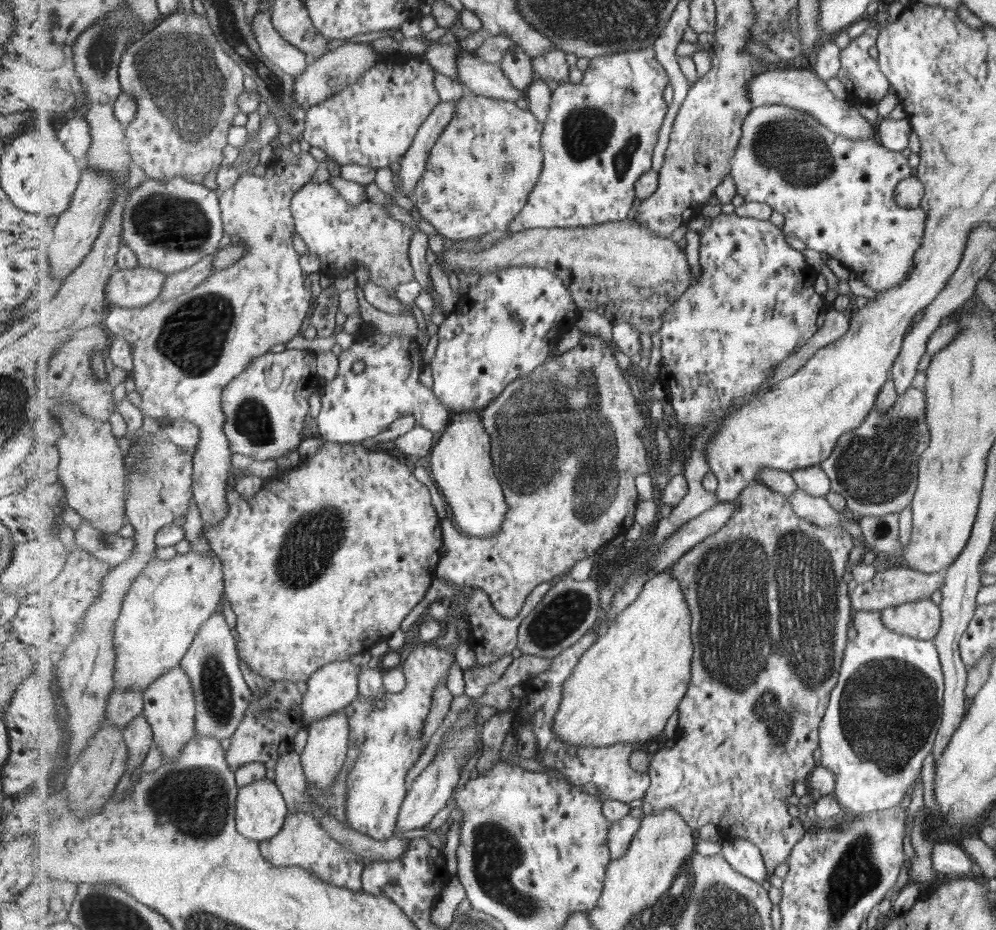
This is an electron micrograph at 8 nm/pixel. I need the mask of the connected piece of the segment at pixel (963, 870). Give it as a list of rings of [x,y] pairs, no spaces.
[[[935,842],[931,847],[931,866],[940,876],[962,876],[976,871],[975,864],[958,846]]]

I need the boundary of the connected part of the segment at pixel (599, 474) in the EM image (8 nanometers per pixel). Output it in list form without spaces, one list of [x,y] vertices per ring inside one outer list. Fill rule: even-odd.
[[[587,332],[578,345],[564,353],[552,355],[542,366],[539,366],[531,375],[517,379],[504,390],[504,393],[497,397],[491,404],[482,411],[485,428],[492,436],[492,457],[496,468],[497,478],[500,479],[504,488],[506,501],[508,502],[507,518],[501,525],[499,532],[489,538],[479,539],[476,536],[463,534],[455,528],[451,520],[443,519],[441,522],[444,532],[444,545],[447,548],[447,555],[440,559],[437,577],[449,579],[454,584],[478,587],[483,589],[490,596],[490,601],[505,618],[515,618],[520,612],[527,597],[540,584],[549,581],[556,581],[565,576],[579,561],[589,557],[596,557],[609,544],[619,541],[621,536],[633,526],[636,521],[636,509],[638,507],[639,490],[636,485],[636,478],[639,475],[649,472],[649,460],[647,460],[647,448],[643,444],[644,439],[639,437],[639,432],[647,426],[637,400],[633,396],[633,390],[619,368],[617,360],[611,349],[605,345],[603,338]]]

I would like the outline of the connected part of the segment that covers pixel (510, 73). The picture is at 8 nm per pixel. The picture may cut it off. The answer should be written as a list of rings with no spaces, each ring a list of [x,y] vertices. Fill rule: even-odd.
[[[521,46],[510,48],[500,65],[517,90],[526,92],[530,84],[533,83],[534,64],[532,58]]]

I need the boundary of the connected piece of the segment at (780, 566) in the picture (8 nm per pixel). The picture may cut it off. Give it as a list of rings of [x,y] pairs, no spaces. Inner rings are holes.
[[[759,480],[753,481],[747,489],[743,490],[736,502],[740,504],[741,510],[739,510],[739,512],[737,512],[737,514],[735,514],[735,516],[729,522],[727,522],[727,524],[722,527],[719,532],[711,534],[710,537],[706,538],[700,545],[695,546],[679,562],[676,562],[675,566],[672,566],[672,568],[670,569],[670,572],[673,573],[673,576],[681,581],[682,589],[684,590],[684,593],[688,598],[689,606],[692,608],[692,615],[694,616],[692,633],[693,642],[697,646],[697,656],[695,656],[694,654],[693,657],[693,678],[692,682],[690,682],[688,694],[686,694],[686,697],[684,698],[684,700],[681,701],[681,704],[678,706],[678,712],[680,713],[680,726],[678,729],[678,734],[675,737],[674,745],[668,750],[659,750],[659,752],[657,752],[653,756],[652,763],[648,768],[649,776],[651,776],[652,782],[648,794],[643,797],[642,810],[643,814],[648,815],[653,813],[660,813],[667,809],[675,809],[684,816],[684,819],[689,823],[689,826],[692,826],[695,830],[698,828],[703,828],[705,824],[714,824],[714,826],[719,830],[719,833],[724,838],[728,837],[735,839],[738,838],[739,840],[749,840],[753,842],[753,845],[756,845],[760,848],[765,860],[765,864],[768,866],[768,870],[772,874],[772,872],[775,872],[775,870],[777,870],[777,866],[781,866],[781,864],[788,862],[789,858],[791,857],[793,848],[798,844],[799,840],[801,840],[801,838],[806,835],[805,830],[797,830],[797,832],[793,832],[794,816],[791,816],[791,812],[794,811],[794,808],[792,808],[792,806],[787,803],[787,798],[795,794],[795,784],[797,784],[797,782],[802,782],[806,784],[811,776],[811,773],[813,773],[813,770],[819,765],[819,762],[815,762],[815,750],[817,750],[817,748],[820,748],[821,745],[821,724],[824,722],[825,714],[828,710],[833,689],[838,683],[840,677],[842,660],[844,659],[844,650],[848,645],[847,630],[849,630],[851,622],[853,622],[854,619],[854,616],[851,616],[851,614],[855,613],[855,610],[851,610],[851,600],[849,600],[849,592],[847,592],[847,590],[849,590],[850,588],[847,588],[847,582],[845,582],[845,572],[847,572],[847,566],[851,566],[849,563],[849,556],[851,556],[851,552],[853,552],[853,535],[849,531],[842,529],[841,527],[830,526],[829,528],[823,528],[816,523],[809,522],[807,519],[802,518],[800,515],[797,515],[797,512],[795,510],[793,510],[792,502],[787,498],[786,495],[774,491],[771,487],[768,487],[764,482],[760,482]]]

